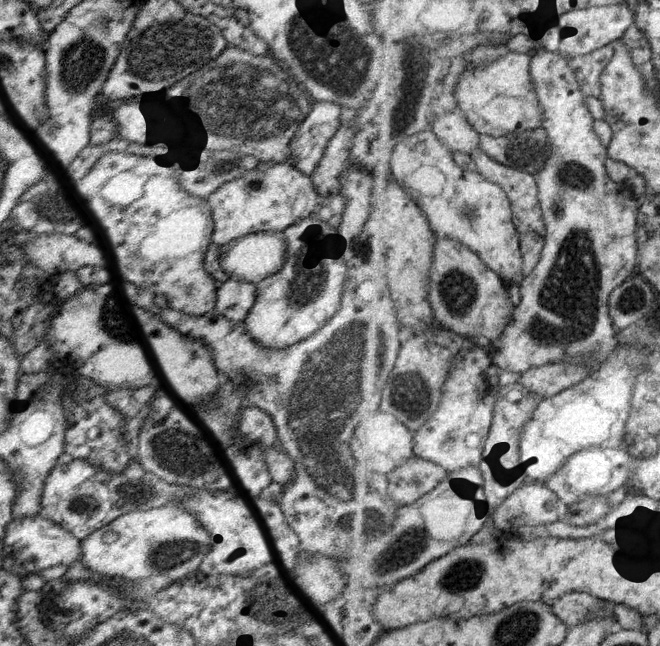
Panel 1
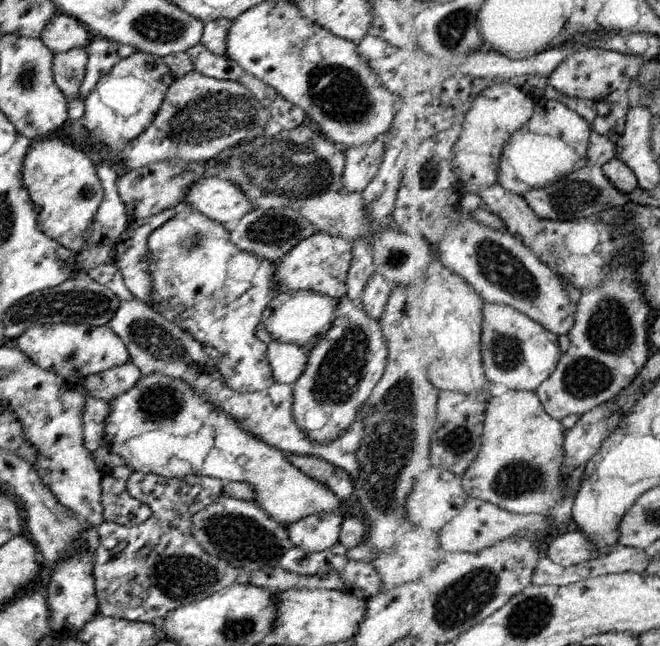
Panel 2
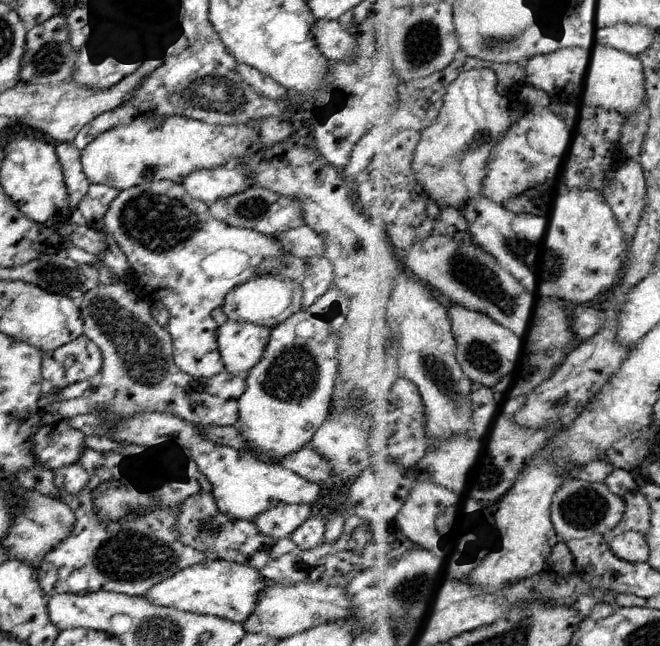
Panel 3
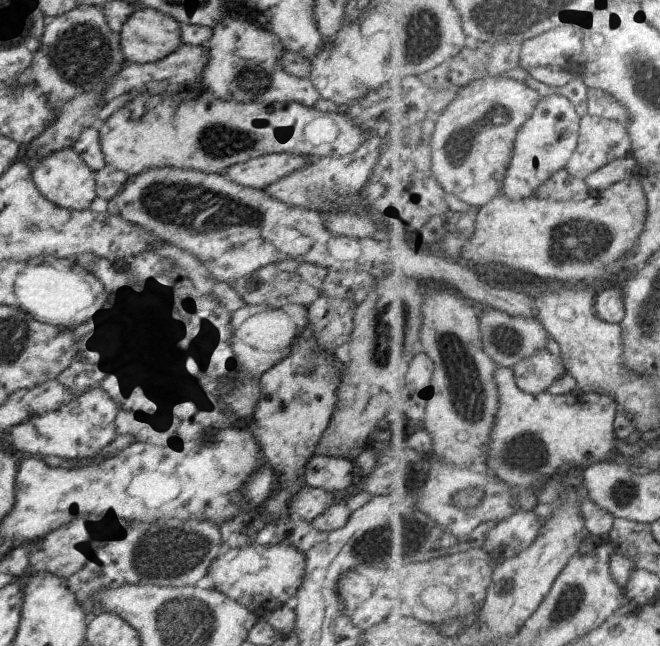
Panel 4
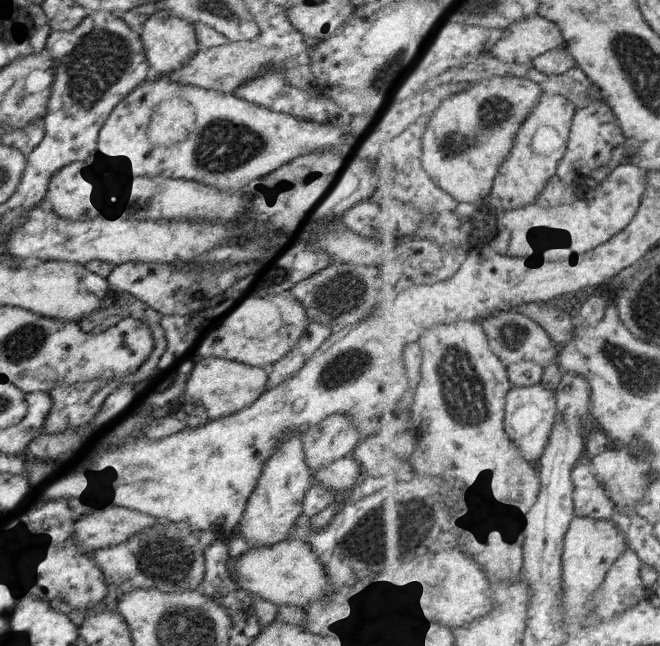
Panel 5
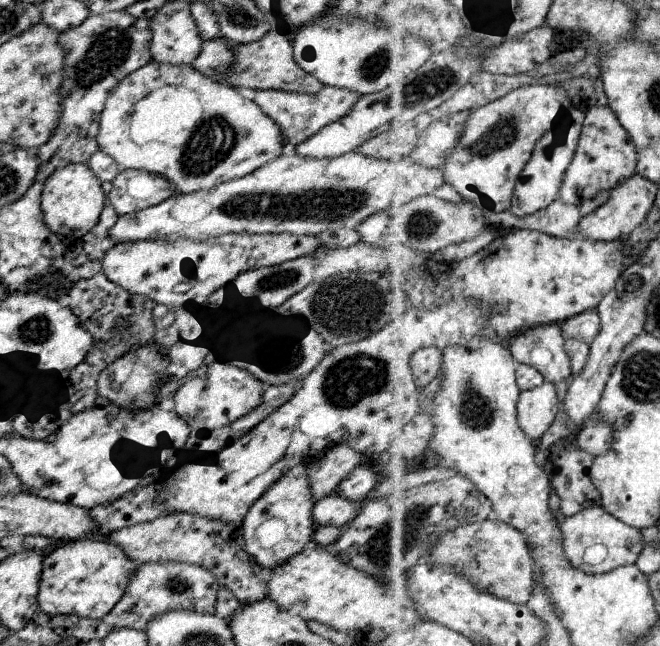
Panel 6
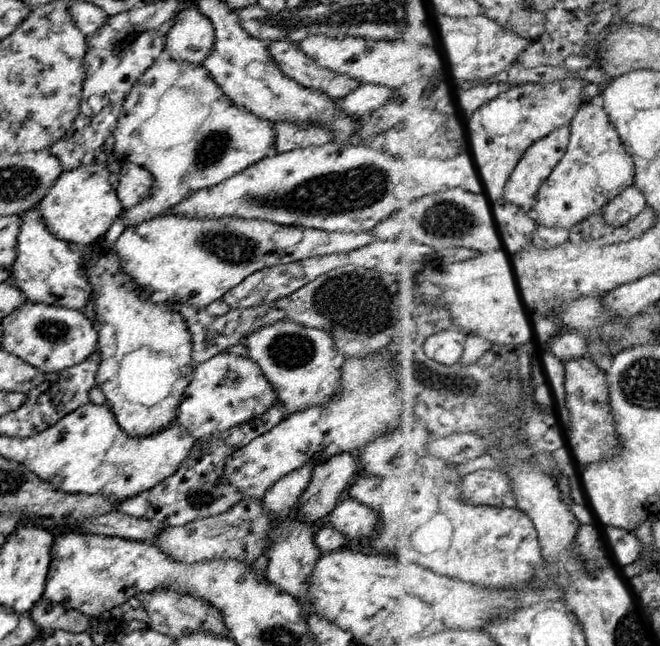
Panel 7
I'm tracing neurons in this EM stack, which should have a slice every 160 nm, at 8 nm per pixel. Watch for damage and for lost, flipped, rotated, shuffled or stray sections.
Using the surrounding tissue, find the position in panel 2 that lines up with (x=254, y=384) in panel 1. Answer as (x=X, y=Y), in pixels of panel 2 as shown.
(x=312, y=443)

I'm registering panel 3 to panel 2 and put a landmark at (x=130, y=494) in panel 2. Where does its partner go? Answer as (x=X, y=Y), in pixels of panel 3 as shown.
(x=76, y=468)

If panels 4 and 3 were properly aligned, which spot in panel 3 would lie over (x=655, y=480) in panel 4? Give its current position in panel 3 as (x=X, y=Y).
(x=615, y=497)

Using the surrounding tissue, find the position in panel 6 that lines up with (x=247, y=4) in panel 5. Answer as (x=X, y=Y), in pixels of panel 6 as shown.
(x=242, y=0)

